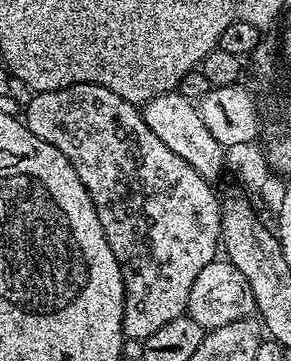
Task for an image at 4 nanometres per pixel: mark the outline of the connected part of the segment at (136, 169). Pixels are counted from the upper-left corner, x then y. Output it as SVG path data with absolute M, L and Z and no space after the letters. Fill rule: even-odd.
M77 83L68 85L64 89L52 89L51 91L40 91L31 94L29 103L25 104L24 122L26 127L40 141L48 141L48 145L56 145L68 161L72 161L72 169L84 181L84 189L92 197L96 205L96 217L100 217L100 225L104 229L104 237L108 237L108 245L112 245L112 253L116 253L116 261L122 267L122 276L124 277L124 289L126 290L126 300L124 301L124 317L122 318L122 333L127 340L135 339L141 341L152 337L156 329L161 329L163 325L168 325L168 321L176 321L176 317L187 314L188 293L192 293L192 284L196 282L196 276L204 270L204 265L208 265L219 254L220 240L222 237L222 208L220 206L219 196L214 196L215 188L184 157L176 157L148 125L144 125L144 117L141 110L135 104L124 101L124 97L116 97L112 89L104 89L104 85L95 83Z

